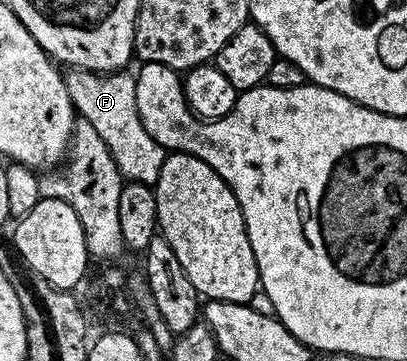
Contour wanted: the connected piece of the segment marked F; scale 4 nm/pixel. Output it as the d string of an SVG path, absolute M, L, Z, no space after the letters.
M71 69L65 73L63 80L77 115L97 130L102 141L108 146L122 177L127 181L140 181L141 184L152 186L157 183L168 152L144 130L136 106L137 77L133 73L128 73L126 70L95 73Z

